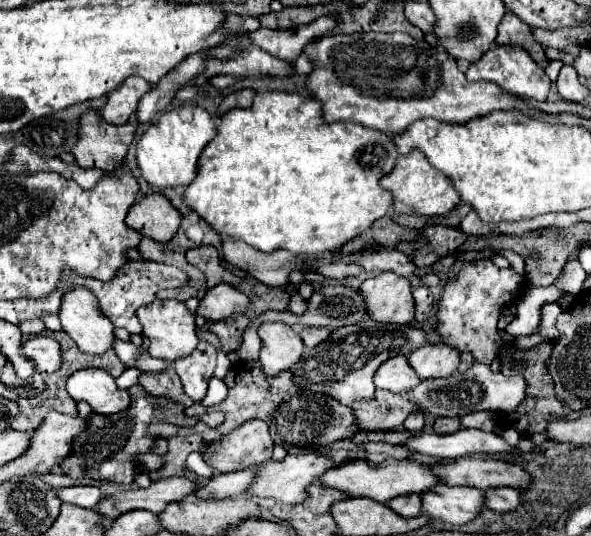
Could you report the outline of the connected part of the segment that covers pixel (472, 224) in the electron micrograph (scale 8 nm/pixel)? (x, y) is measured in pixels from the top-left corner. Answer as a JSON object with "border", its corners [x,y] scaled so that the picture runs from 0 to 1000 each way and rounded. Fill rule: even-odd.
{"border":[[[805,394],[792,397],[785,409],[782,409],[782,424],[778,424],[788,438],[829,438],[832,435],[832,424],[819,412],[812,412],[812,405],[805,401]]]}

